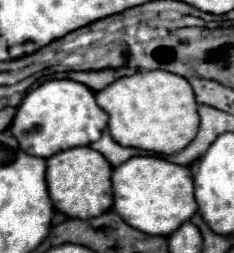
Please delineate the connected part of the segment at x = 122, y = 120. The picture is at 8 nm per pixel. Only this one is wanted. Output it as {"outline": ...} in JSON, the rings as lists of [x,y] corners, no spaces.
{"outline":[[[137,71],[131,77],[121,77],[103,91],[95,93],[97,105],[109,115],[109,133],[123,147],[171,155],[185,149],[199,129],[197,103],[187,79],[169,71]]]}

